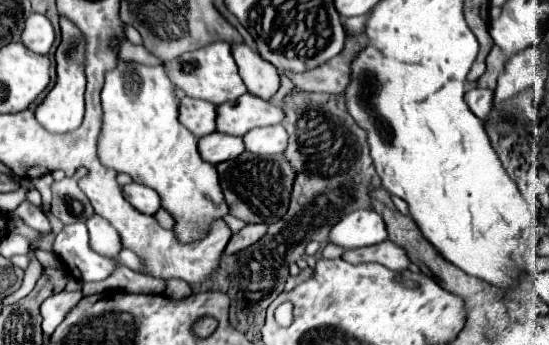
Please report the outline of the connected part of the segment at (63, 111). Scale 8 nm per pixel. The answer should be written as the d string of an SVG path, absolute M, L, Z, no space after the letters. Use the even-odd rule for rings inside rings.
M61 16L61 34L63 40L55 52L57 60L57 82L43 98L43 102L35 110L35 118L41 122L43 128L49 132L71 132L83 120L83 92L85 92L85 36L83 32L65 16Z

